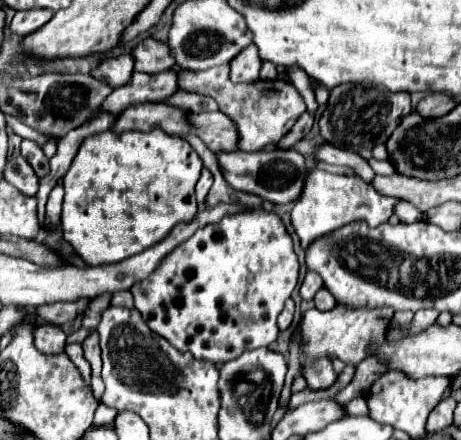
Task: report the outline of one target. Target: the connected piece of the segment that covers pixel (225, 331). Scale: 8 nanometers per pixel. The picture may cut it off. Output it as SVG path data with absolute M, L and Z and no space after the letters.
M244 210L224 216L218 224L198 228L188 240L168 252L148 278L136 282L130 292L134 294L134 306L156 334L180 352L192 352L194 358L222 366L238 358L244 350L276 342L276 320L298 284L298 270L298 256L282 218L276 212Z

